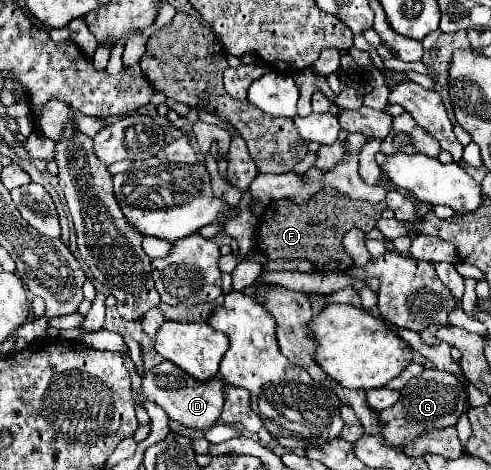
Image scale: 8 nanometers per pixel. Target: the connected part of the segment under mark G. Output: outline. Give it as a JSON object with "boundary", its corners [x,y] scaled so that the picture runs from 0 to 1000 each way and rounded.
{"boundary":[[[864,785],[851,802],[831,811],[831,819],[815,832],[815,849],[798,866],[774,874],[782,943],[798,955],[823,955],[855,926],[929,904],[945,879],[949,845],[949,819],[929,798],[896,785]]]}

